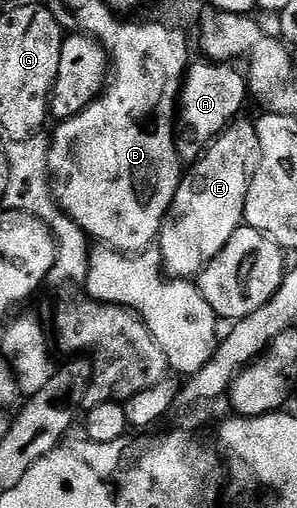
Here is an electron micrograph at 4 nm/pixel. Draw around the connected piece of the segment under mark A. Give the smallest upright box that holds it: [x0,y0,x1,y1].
[177,63,247,162]

